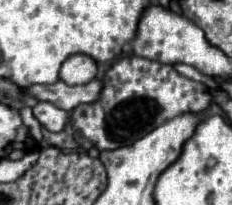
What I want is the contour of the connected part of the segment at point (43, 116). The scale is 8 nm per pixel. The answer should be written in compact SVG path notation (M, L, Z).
M37 102L33 106L33 116L41 122L41 126L45 126L51 132L61 132L63 126L67 124L67 112L49 104L49 102Z

